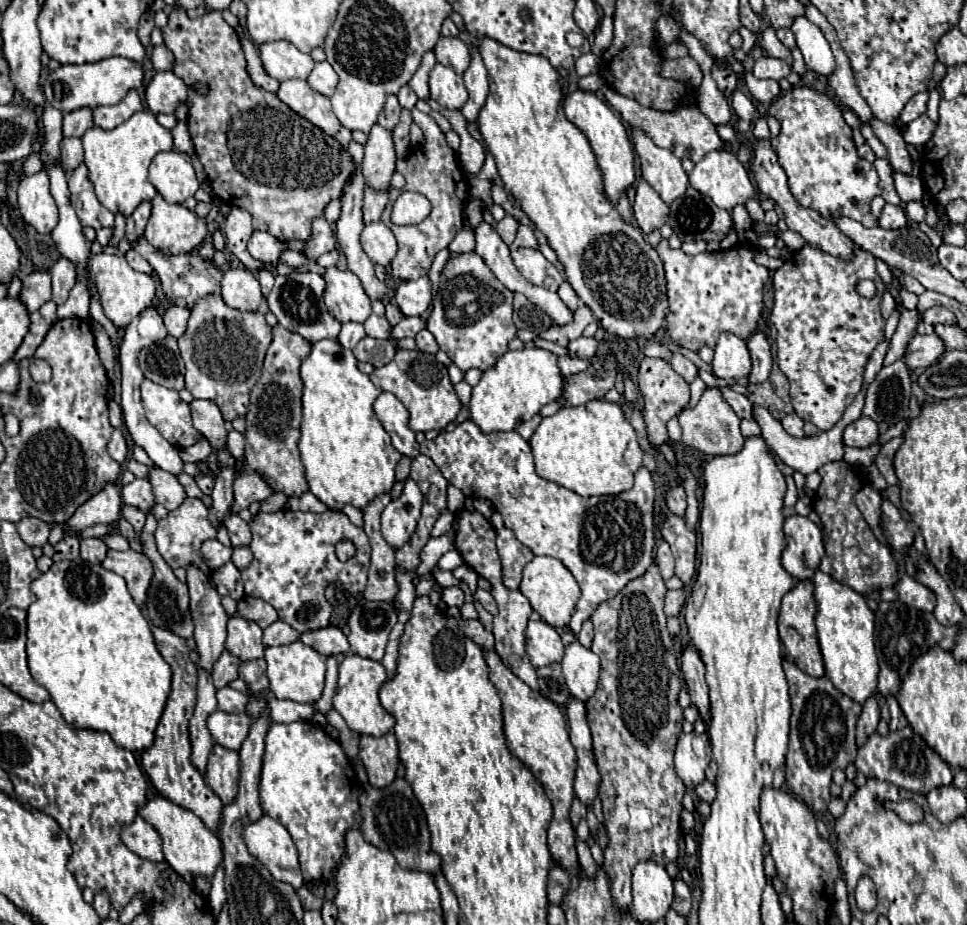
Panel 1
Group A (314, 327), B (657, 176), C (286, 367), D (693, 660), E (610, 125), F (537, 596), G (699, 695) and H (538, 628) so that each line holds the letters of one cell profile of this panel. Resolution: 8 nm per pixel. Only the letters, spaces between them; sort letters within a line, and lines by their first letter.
A
B
C
D G
E
F
H

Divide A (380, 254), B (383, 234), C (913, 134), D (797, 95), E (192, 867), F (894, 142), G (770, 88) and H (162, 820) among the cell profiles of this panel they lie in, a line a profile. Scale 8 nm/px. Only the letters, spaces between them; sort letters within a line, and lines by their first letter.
A B
C
D
E H
F
G

